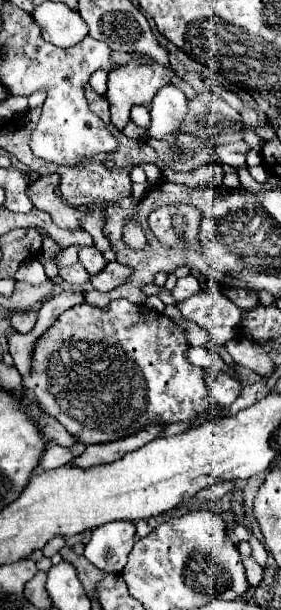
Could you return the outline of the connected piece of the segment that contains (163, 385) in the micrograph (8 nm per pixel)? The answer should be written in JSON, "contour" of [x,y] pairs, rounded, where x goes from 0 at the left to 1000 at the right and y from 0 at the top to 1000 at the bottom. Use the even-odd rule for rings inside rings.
{"contour":[[[402,492],[402,495],[388,495],[381,505],[345,505],[331,498],[281,498],[281,502],[260,502],[238,511],[224,511],[203,521],[203,528],[132,557],[125,574],[117,574],[110,613],[96,613],[82,620],[82,633],[103,643],[117,643],[132,662],[167,679],[203,685],[238,702],[246,711],[274,715],[281,725],[295,725],[295,728],[374,728],[374,725],[402,725],[416,718],[466,715],[537,692],[544,695],[609,695],[609,692],[637,692],[637,689],[680,689],[701,679],[715,679],[715,675],[730,675],[758,666],[758,652],[751,652],[751,643],[744,643],[737,626],[730,626],[730,607],[665,593],[665,570],[673,570],[673,564],[658,557],[658,544],[601,518],[523,505],[516,498],[466,498],[466,495],[445,495],[445,492]]]}

